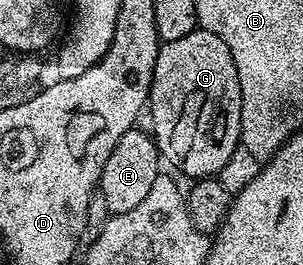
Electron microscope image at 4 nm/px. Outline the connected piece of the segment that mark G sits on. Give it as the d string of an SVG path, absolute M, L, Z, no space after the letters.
M196 29L187 36L182 36L179 40L171 40L170 42L161 42L157 48L157 59L155 60L155 72L151 80L151 88L149 89L149 100L147 103L147 118L153 121L151 125L151 133L157 149L164 161L169 162L173 166L178 166L183 173L189 177L189 180L200 180L202 178L211 178L217 176L220 170L235 152L238 143L241 140L241 89L239 88L239 76L235 72L235 60L231 60L231 52L227 52L227 44L223 44L223 40L219 40L219 36L215 36L211 32L203 29Z

